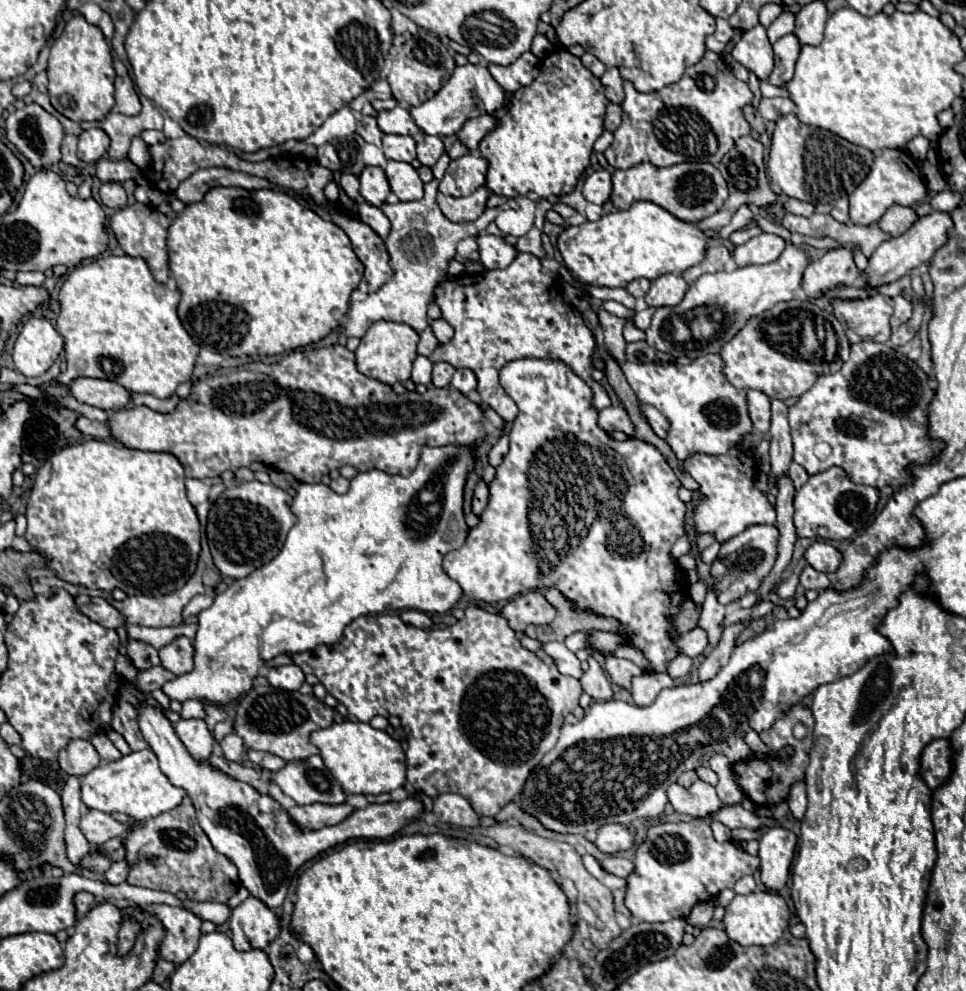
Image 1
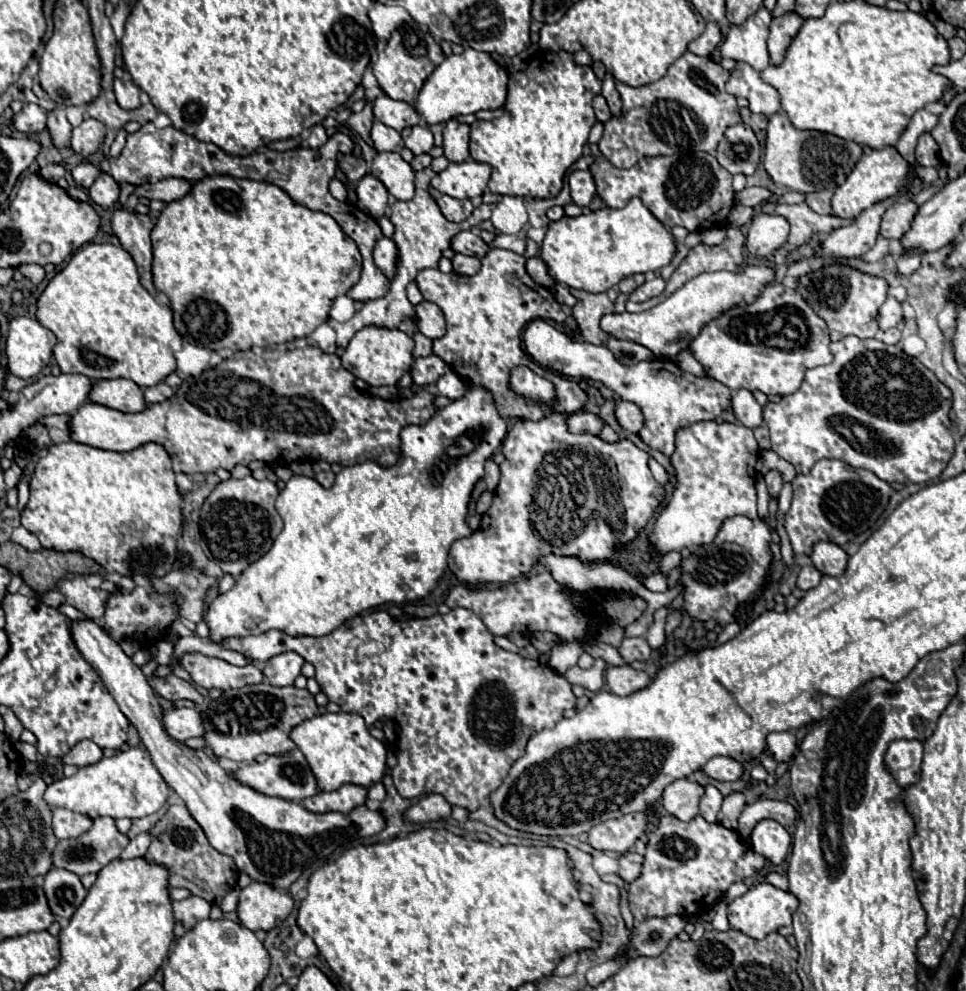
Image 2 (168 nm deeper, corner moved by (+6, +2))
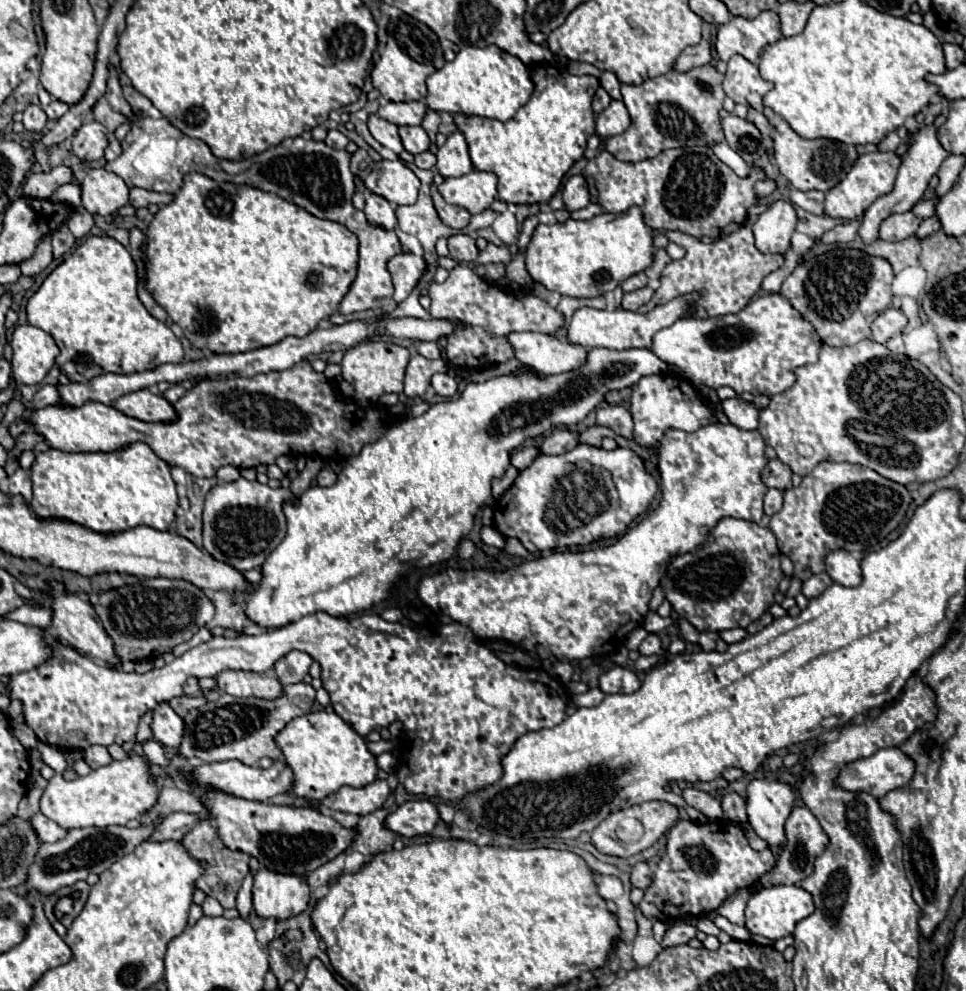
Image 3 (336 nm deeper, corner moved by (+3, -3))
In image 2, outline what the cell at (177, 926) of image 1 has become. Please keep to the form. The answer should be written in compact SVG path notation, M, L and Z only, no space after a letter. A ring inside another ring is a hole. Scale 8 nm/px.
M191 895L183 901L173 901L173 911L175 911L175 919L181 921L185 925L185 929L191 929L197 921L209 917L211 903L205 901L203 897Z

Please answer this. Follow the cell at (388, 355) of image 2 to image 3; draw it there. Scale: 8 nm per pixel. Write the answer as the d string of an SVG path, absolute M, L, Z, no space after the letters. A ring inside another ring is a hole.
M368 340L368 342L362 342L362 344L346 350L340 366L342 366L344 380L348 380L356 390L356 400L360 404L366 404L366 402L376 402L386 392L396 392L396 394L402 392L404 372L406 372L410 358L412 358L412 354L404 346L398 346L392 342L382 342L382 340Z

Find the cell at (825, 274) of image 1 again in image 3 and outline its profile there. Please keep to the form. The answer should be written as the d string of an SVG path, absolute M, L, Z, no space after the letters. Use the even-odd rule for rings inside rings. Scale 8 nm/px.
M924 126L920 128L912 138L910 138L910 148L908 152L902 156L902 166L898 170L898 176L896 176L896 184L894 184L894 190L890 194L886 194L884 198L878 198L862 216L862 222L860 222L860 228L858 228L858 238L864 242L864 244L872 244L880 238L878 230L880 230L880 224L884 218L888 218L890 214L894 212L908 212L912 210L912 206L924 196L926 188L928 188L928 182L930 178L938 172L940 164L944 162L944 158L948 158L946 150L942 150L938 138L936 138L936 128L934 126Z

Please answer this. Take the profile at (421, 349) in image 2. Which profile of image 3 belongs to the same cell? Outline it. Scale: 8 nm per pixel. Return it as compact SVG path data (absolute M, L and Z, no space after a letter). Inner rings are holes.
M418 342L416 352L420 356L424 356L424 358L440 358L442 356L442 352L440 352L440 348L438 348L436 342Z

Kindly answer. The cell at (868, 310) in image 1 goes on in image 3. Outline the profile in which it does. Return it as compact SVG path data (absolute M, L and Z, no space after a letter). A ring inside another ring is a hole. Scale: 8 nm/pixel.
M830 250L800 262L784 280L780 294L814 324L824 344L852 346L870 338L870 324L874 318L892 306L892 280L892 268L882 258L868 256L862 250Z

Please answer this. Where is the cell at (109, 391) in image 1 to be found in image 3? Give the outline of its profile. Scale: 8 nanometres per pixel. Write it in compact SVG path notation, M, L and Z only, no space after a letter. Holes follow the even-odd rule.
M136 390L124 394L112 402L112 406L124 412L130 418L144 422L170 422L174 418L174 408L162 396L152 394L150 390Z

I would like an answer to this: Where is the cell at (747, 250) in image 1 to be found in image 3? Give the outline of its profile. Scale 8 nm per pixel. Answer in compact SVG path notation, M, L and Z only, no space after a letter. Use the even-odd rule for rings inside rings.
M776 200L752 226L756 248L764 254L784 254L790 248L790 236L796 228L796 220L792 204Z

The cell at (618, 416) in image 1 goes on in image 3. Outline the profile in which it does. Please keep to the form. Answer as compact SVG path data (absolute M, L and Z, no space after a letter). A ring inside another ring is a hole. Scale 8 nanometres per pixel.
M556 428L544 438L540 450L546 454L564 454L564 452L572 450L574 446L578 446L578 442L580 442L580 434L576 430Z

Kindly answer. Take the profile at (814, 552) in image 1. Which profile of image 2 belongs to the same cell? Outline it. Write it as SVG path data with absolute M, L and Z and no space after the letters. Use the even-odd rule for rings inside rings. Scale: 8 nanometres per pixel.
M817 543L811 553L813 565L823 573L831 577L839 577L847 569L847 559L849 555L835 543Z

